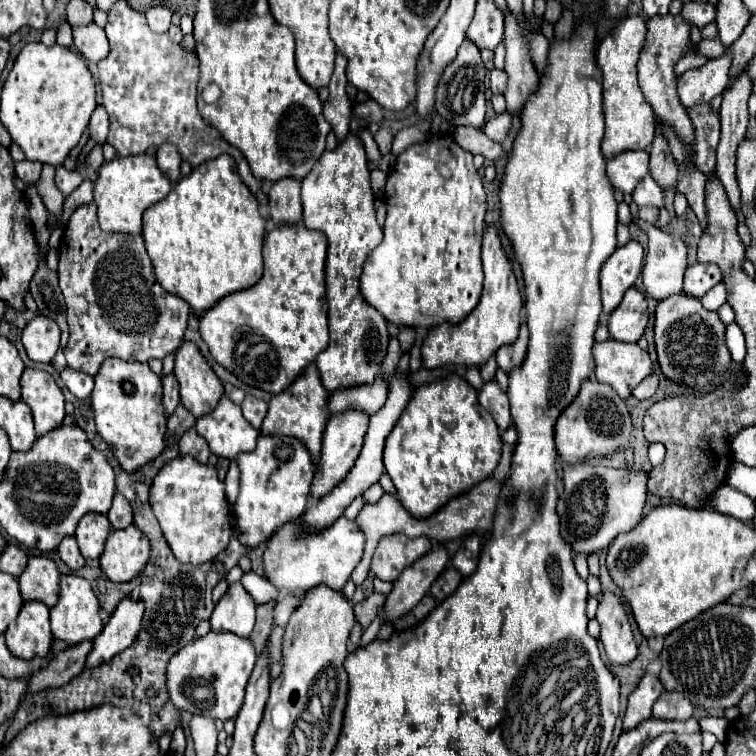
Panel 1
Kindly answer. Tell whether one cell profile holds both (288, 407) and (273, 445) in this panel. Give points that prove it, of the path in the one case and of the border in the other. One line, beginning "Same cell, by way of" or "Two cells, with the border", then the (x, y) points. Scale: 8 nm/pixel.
Two cells, with the border (261, 433), (266, 433), (267, 435), (295, 436), (295, 439), (302, 441), (307, 446), (307, 451), (310, 451), (314, 464)

